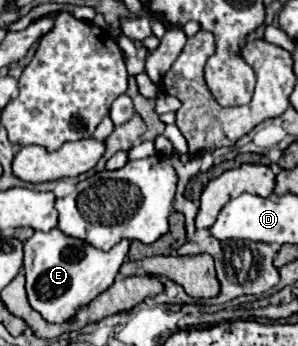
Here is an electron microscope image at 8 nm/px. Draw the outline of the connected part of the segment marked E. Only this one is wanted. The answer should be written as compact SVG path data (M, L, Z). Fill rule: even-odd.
M60 228L34 232L34 236L24 242L24 272L30 306L38 310L46 322L60 324L70 320L80 306L88 306L100 292L112 286L114 276L126 260L128 246L130 242L122 240L104 252L80 238L66 236Z

